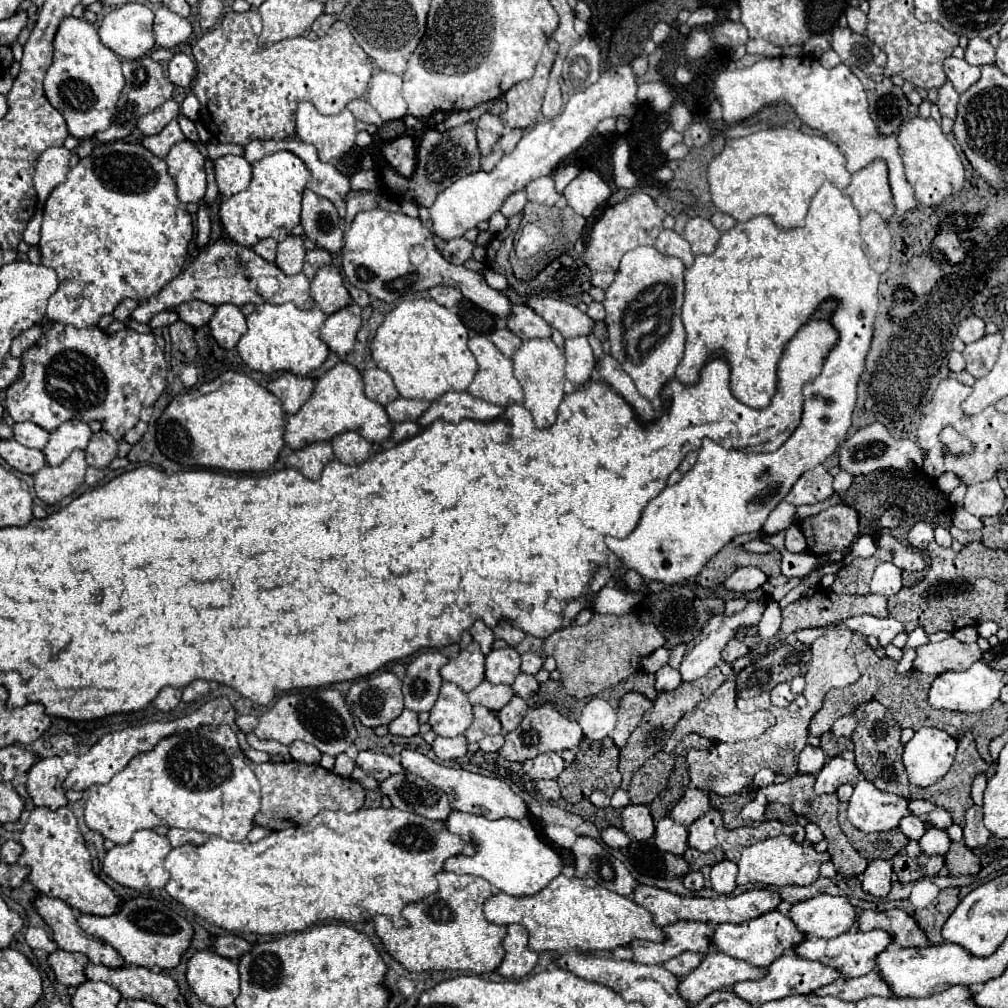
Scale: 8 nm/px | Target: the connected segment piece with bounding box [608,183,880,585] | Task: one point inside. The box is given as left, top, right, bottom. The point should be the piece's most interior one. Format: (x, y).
(744, 302)

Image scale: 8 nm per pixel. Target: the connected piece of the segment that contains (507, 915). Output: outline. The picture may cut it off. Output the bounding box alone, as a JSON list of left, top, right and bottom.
[484,877,664,951]

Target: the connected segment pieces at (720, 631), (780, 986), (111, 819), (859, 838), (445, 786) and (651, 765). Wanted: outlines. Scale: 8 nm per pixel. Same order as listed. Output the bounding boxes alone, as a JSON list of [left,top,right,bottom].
[[680,601,764,683],[732,951,840,1007],[84,725,260,845],[838,803,908,859],[400,749,528,819],[628,753,674,805]]

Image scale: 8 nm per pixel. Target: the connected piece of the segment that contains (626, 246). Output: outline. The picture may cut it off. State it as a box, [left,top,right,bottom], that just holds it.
[584,193,666,271]

